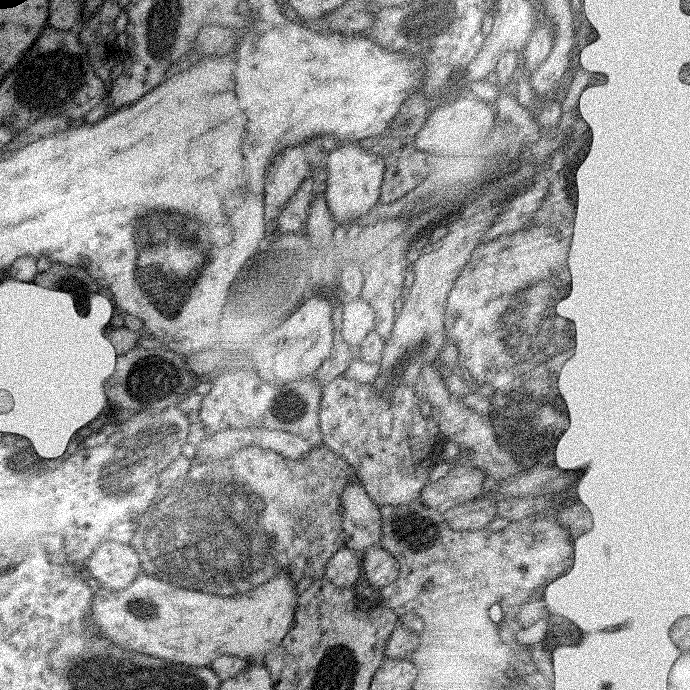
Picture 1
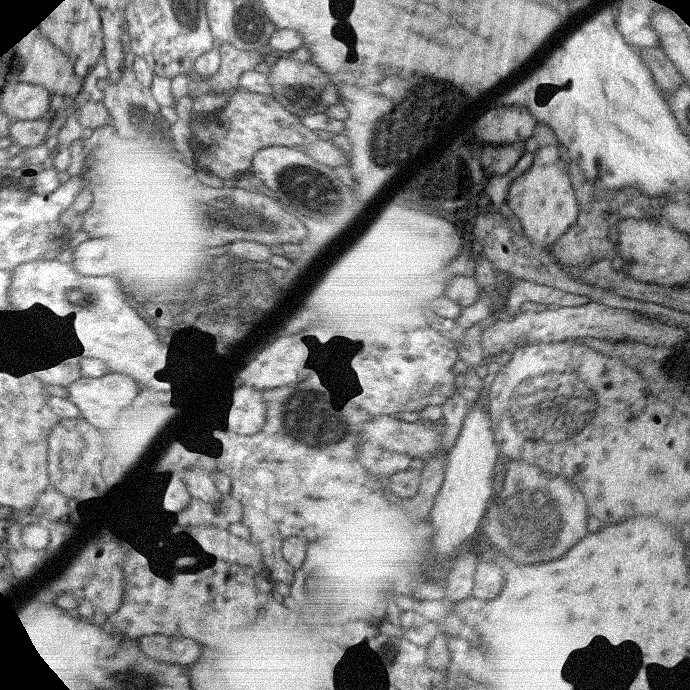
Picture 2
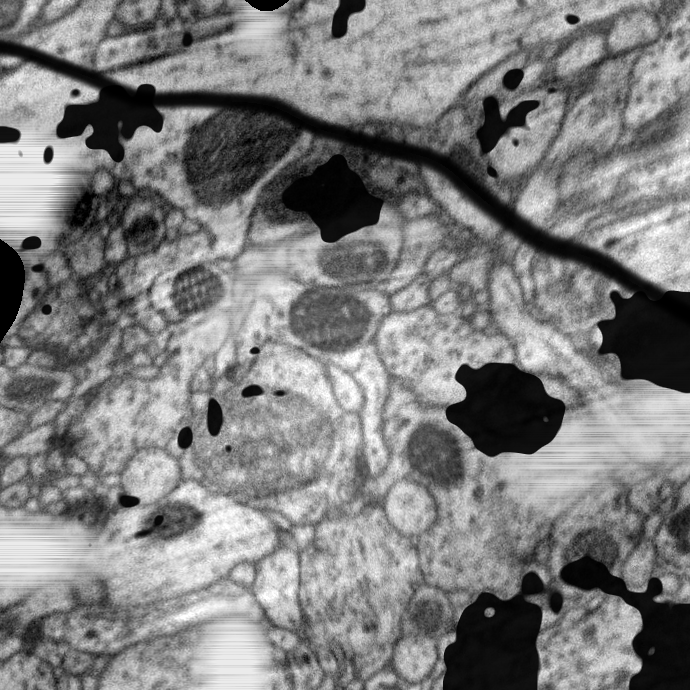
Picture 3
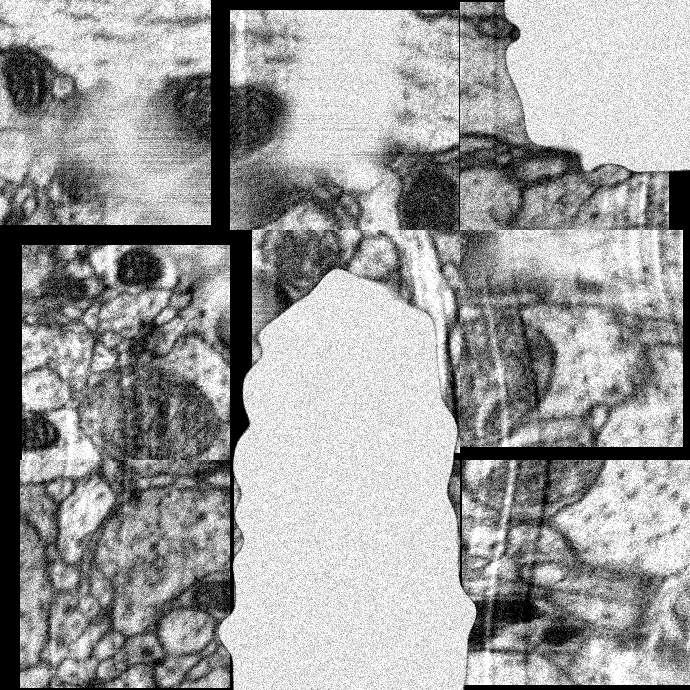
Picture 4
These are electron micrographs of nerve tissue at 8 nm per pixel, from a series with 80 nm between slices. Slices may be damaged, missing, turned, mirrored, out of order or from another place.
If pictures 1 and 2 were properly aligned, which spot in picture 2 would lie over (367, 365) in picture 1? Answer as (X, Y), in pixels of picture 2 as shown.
(440, 315)

